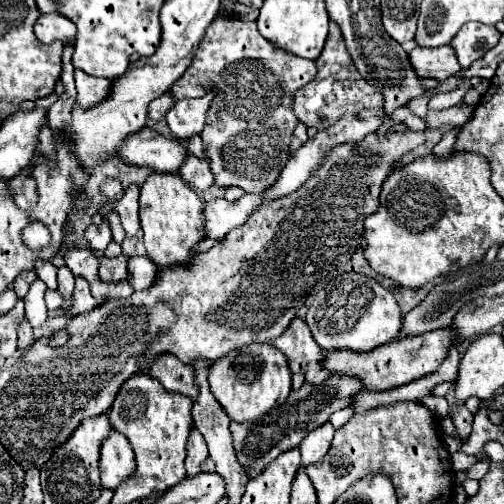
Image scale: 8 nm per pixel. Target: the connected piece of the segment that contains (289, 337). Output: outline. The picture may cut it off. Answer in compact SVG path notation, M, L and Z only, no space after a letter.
M296 317L292 321L292 327L288 327L284 335L270 339L270 345L286 355L292 373L302 373L306 381L312 383L314 387L322 385L330 377L330 373L320 367L320 359L324 357L324 353L314 341L302 317Z

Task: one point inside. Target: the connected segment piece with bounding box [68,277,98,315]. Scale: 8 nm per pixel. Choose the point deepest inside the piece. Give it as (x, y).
(83, 301)

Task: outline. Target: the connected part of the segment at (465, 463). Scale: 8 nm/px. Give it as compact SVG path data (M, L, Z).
M461 451L453 453L450 456L450 460L452 460L452 469L455 472L465 471L478 461L475 456L465 454Z

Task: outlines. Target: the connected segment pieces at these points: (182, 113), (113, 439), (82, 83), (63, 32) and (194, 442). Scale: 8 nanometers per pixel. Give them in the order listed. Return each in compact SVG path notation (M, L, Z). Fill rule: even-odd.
M212 95L176 101L166 115L166 123L174 133L174 137L188 139L192 135L200 135L206 123L206 111L210 107L210 101L212 101Z
M112 429L110 437L104 439L100 449L100 477L102 487L116 489L124 479L130 479L136 473L134 451L124 435Z
M74 71L74 79L76 79L76 91L78 91L76 103L80 107L92 107L98 101L106 99L112 83L112 79L98 79L98 77L86 75L84 71Z
M56 13L40 15L34 31L42 43L68 41L76 37L76 25L70 19L64 19L64 15L56 15Z
M192 429L186 451L188 451L188 455L186 455L186 473L188 475L186 477L198 475L202 471L202 463L208 459L208 449L206 449L204 437L200 435L198 429Z

